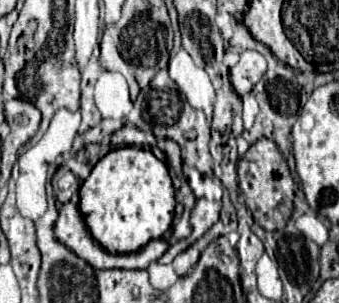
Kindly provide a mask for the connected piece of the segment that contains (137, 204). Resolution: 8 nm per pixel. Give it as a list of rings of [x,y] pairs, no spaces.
[[[119,147],[111,149],[105,157],[97,161],[89,177],[79,189],[79,209],[85,225],[95,241],[99,241],[111,253],[131,253],[145,247],[151,239],[163,237],[163,233],[173,223],[175,213],[175,189],[167,165],[159,161],[151,151],[139,147]]]

